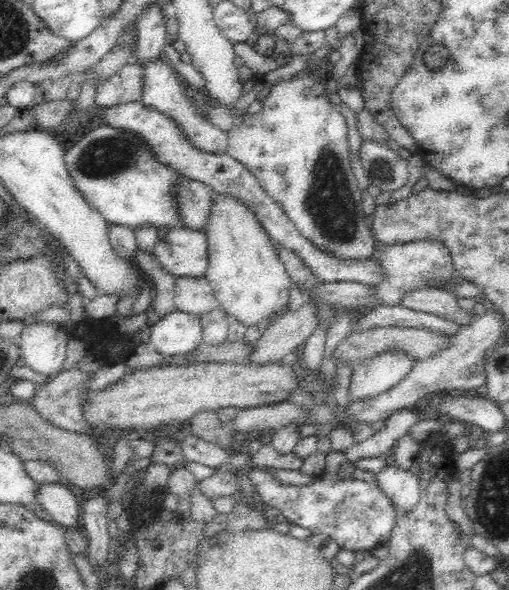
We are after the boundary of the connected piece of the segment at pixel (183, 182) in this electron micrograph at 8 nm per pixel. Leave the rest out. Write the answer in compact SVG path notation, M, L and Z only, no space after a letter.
M182 177L173 186L173 196L181 225L190 229L206 229L215 192L200 181Z

